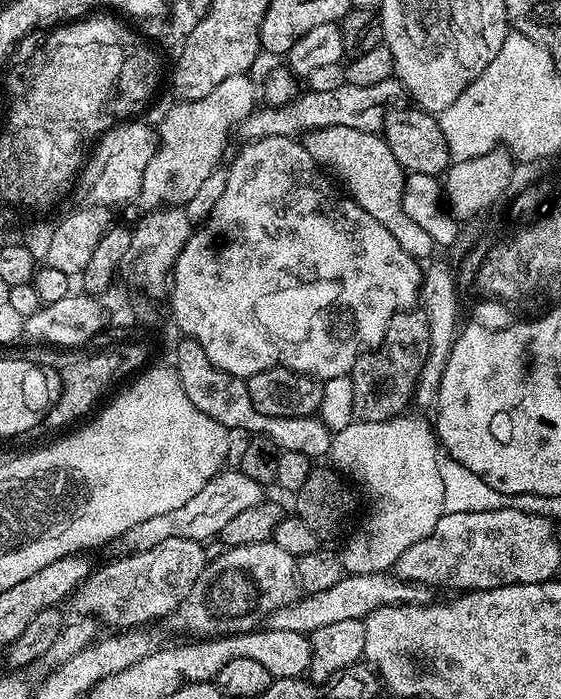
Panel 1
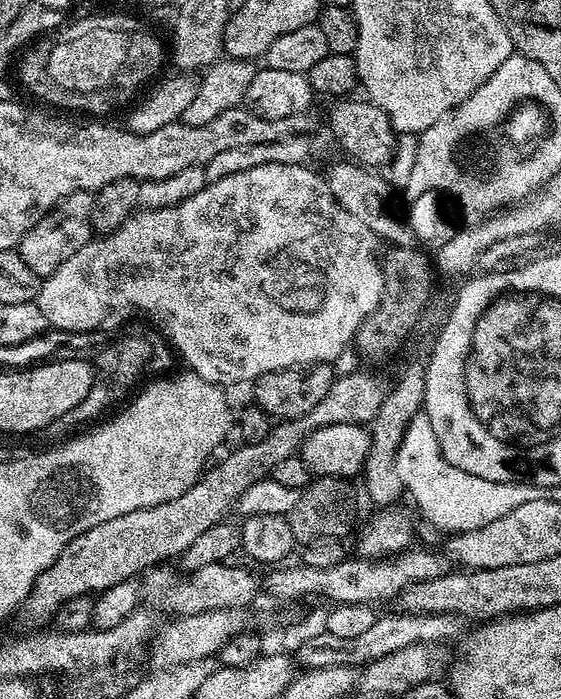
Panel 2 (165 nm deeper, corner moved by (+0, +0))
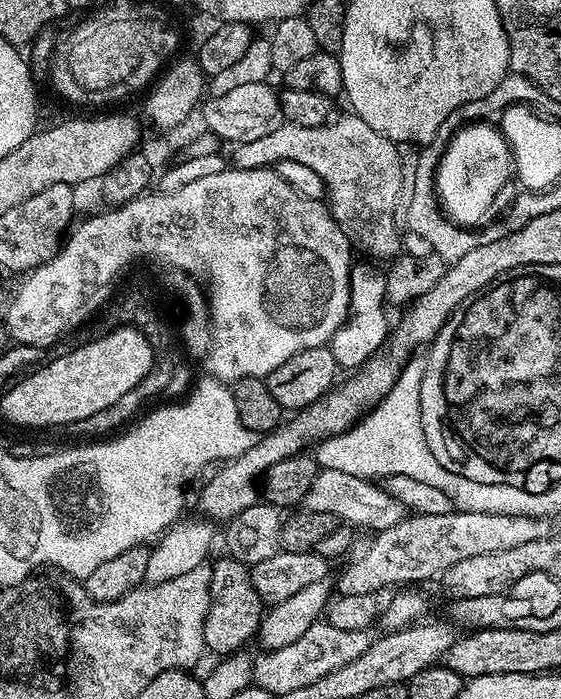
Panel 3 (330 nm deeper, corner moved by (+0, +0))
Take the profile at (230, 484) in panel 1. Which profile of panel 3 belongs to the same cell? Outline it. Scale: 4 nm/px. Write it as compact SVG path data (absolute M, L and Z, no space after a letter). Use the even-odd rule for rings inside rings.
M320 468L317 476L308 484L308 492L303 493L302 504L309 512L318 514L334 514L337 521L348 526L372 528L373 533L390 530L390 526L398 526L407 515L407 508L396 498L386 494L384 488L371 479L354 474L345 474L342 470Z

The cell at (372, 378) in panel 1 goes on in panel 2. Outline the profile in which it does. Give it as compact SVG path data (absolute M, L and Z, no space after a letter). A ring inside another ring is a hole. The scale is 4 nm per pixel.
M393 247L392 253L382 260L384 269L384 289L380 305L358 326L354 348L365 361L384 360L391 352L396 352L404 344L404 339L416 328L428 299L432 296L432 276L434 264L419 247Z

